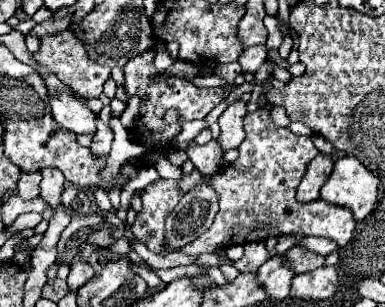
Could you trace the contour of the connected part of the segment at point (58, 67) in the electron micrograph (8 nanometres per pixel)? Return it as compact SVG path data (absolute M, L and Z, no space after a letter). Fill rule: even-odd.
M60 31L56 35L46 35L40 39L40 49L32 55L36 61L36 67L46 67L48 71L52 71L64 85L68 85L72 91L76 91L78 95L92 99L92 97L100 97L102 93L102 85L104 81L110 77L110 69L98 65L96 61L92 61L88 57L88 53L84 51L84 43L70 31Z

